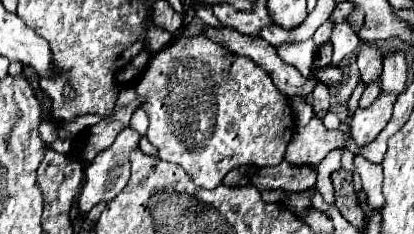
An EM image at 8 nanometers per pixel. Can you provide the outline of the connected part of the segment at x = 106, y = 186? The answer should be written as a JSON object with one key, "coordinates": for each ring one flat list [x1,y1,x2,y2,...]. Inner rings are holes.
{"coordinates":[[123,129,115,143,99,153,95,161,85,169,85,183,81,189,79,209,87,213,101,201,111,201,129,181,129,151,139,143,139,133]]}

